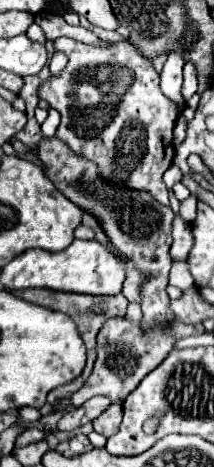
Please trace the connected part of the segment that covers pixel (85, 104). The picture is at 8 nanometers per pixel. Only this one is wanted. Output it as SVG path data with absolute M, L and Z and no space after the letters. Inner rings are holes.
M58 38L58 40L54 40L54 50L56 50L56 52L64 52L64 54L68 56L68 66L62 70L62 74L60 74L58 78L50 78L48 82L42 82L42 86L40 86L40 90L38 90L38 96L40 96L42 100L46 100L52 108L56 108L56 110L60 112L60 116L62 116L62 122L60 122L60 126L58 126L58 130L56 130L56 136L58 136L64 144L68 144L70 150L74 150L76 154L80 154L80 156L86 158L86 160L92 160L92 162L98 166L98 170L100 170L100 178L102 178L104 182L108 182L110 186L120 186L120 184L124 184L126 188L132 188L132 190L150 192L160 204L168 206L168 188L166 188L166 184L164 184L164 180L162 180L162 174L164 174L164 172L168 170L168 166L172 164L172 156L174 156L172 128L174 128L174 124L176 124L176 118L178 118L178 112L180 112L180 110L178 110L178 106L176 106L170 98L166 98L164 92L160 90L160 74L154 70L152 62L150 62L148 58L140 56L140 54L136 52L136 48L134 48L130 42L112 42L112 44L108 44L108 46L90 46L90 44L82 44L82 42L78 42L78 40L72 40L72 38Z

